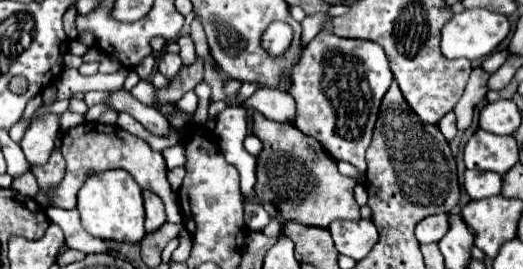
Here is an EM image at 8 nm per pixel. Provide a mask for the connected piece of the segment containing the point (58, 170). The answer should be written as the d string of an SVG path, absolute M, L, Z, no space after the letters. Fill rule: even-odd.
M54 148L46 164L42 164L42 166L32 166L32 174L36 176L40 188L42 188L42 190L48 190L48 188L56 186L56 184L62 180L62 176L64 176L64 166L66 166L66 164L64 164L64 158L62 158L60 150Z

